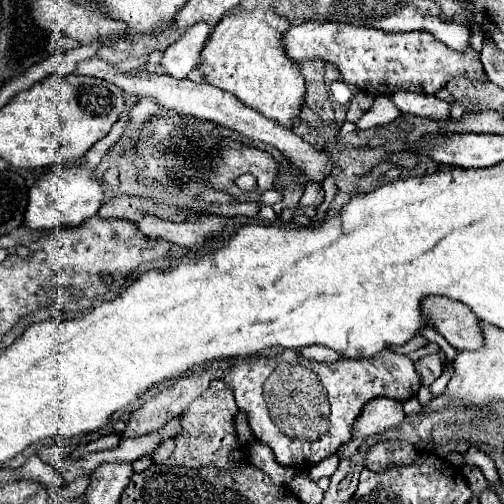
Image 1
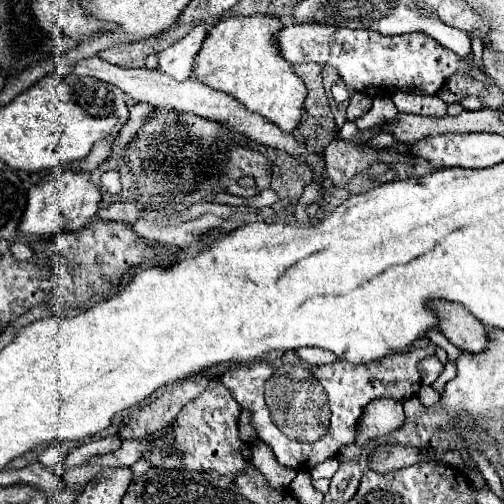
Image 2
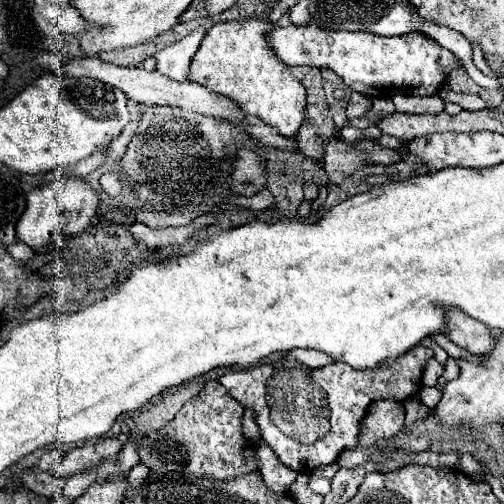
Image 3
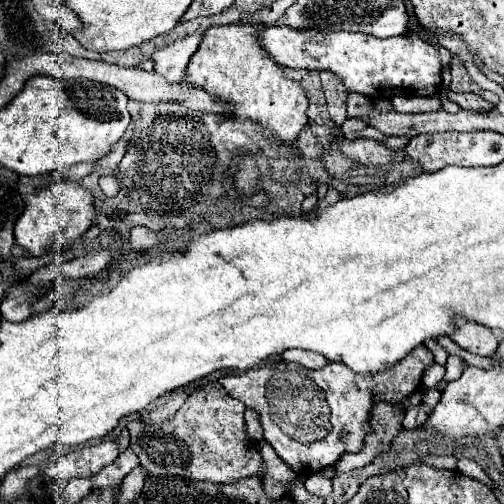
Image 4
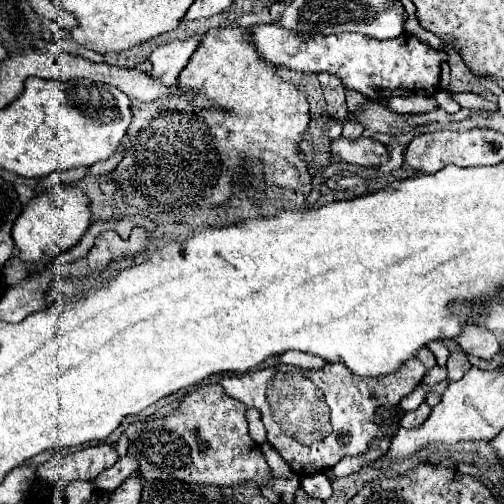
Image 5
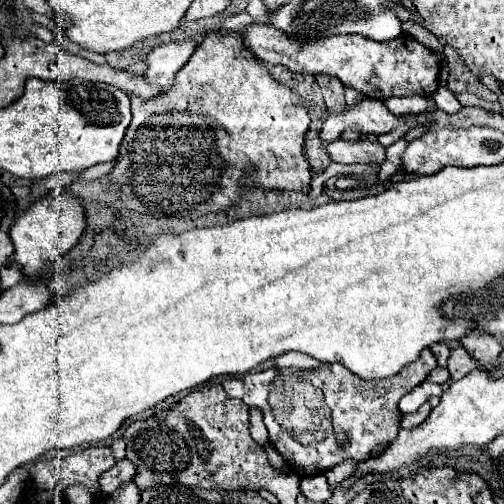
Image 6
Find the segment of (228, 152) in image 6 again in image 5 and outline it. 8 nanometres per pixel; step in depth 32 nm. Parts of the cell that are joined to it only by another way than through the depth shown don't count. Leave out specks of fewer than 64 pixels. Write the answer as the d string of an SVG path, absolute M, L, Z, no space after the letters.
M232 26L232 28L210 28L206 32L206 36L202 38L198 50L192 54L188 66L184 68L184 74L180 74L180 82L178 82L180 88L188 88L188 92L204 92L212 100L212 106L218 106L218 108L204 108L204 110L196 110L196 114L186 114L186 100L184 98L166 98L166 100L156 100L156 102L150 102L150 104L136 102L132 124L128 128L128 134L122 140L122 144L124 144L124 158L116 166L116 170L112 172L112 178L118 182L118 188L124 192L126 204L138 208L144 214L152 214L152 216L158 216L158 214L182 214L182 210L192 212L192 210L196 210L200 206L218 206L218 204L222 204L222 202L228 200L230 188L232 188L230 182L234 182L234 178L238 176L240 166L244 166L244 162L248 162L250 158L264 160L266 182L278 184L282 188L294 188L294 190L299 190L305 195L308 195L312 190L312 177L306 172L306 162L302 160L300 148L298 148L300 140L302 140L302 132L308 128L308 122L310 122L308 102L306 102L304 94L294 84L290 84L290 82L286 82L286 80L280 78L280 74L278 74L278 70L276 70L274 64L270 64L268 60L264 60L260 56L260 52L256 50L256 46L252 46L250 30L252 28L238 28L238 26Z

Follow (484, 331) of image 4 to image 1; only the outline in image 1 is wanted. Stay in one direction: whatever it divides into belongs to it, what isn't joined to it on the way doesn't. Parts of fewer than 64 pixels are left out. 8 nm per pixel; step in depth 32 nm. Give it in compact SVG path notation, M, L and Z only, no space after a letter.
M426 296L420 304L422 316L428 318L428 324L442 334L448 344L456 350L476 350L484 342L478 320L474 312L444 296Z

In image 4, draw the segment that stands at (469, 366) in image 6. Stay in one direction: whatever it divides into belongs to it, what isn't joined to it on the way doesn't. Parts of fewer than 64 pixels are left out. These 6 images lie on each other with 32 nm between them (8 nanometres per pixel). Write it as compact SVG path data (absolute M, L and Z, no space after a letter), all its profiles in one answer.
M450 356L448 362L446 362L446 376L444 380L450 382L450 380L458 380L460 374L464 370L464 360L460 356Z

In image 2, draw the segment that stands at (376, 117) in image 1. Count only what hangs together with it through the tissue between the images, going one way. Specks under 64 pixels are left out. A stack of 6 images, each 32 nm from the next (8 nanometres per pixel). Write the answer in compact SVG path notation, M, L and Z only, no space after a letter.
M378 96L378 98L374 98L374 106L370 108L370 112L356 120L356 126L360 130L368 130L368 128L384 126L384 124L392 122L396 116L398 116L398 110L396 110L394 102L390 98L380 98Z

